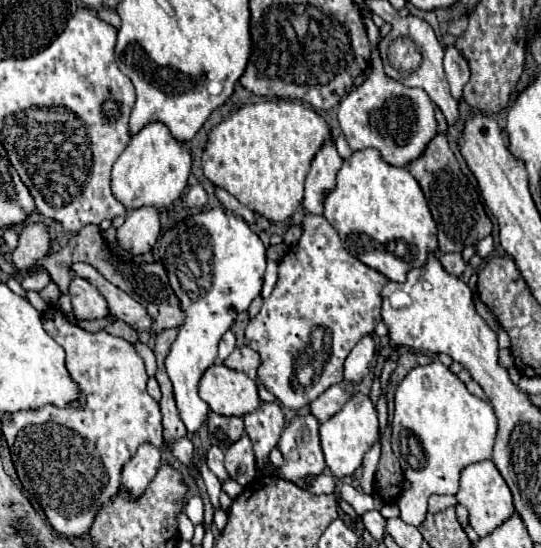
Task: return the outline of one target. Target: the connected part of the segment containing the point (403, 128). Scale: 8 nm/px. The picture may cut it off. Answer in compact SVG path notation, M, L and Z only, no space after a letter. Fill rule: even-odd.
M363 16L367 38L371 46L371 76L357 88L353 88L339 104L339 124L351 146L351 150L377 148L385 162L393 166L407 166L419 158L437 134L437 122L433 114L433 102L421 88L409 88L397 80L385 76L379 58L379 28L369 16Z

